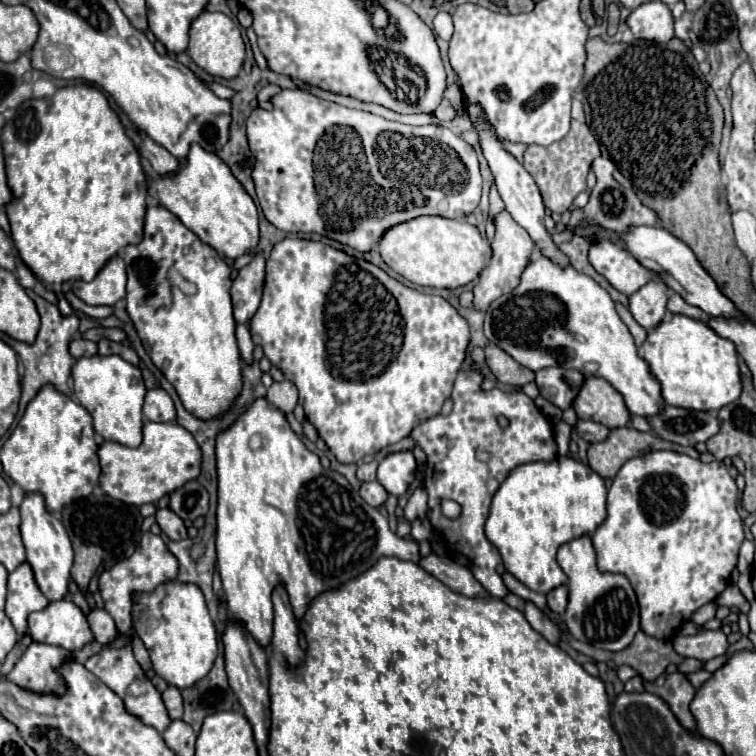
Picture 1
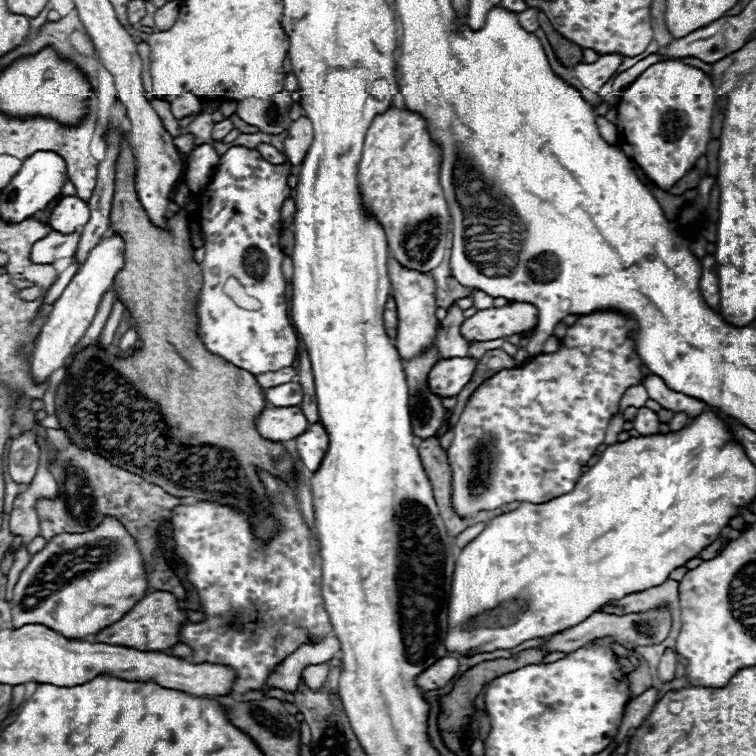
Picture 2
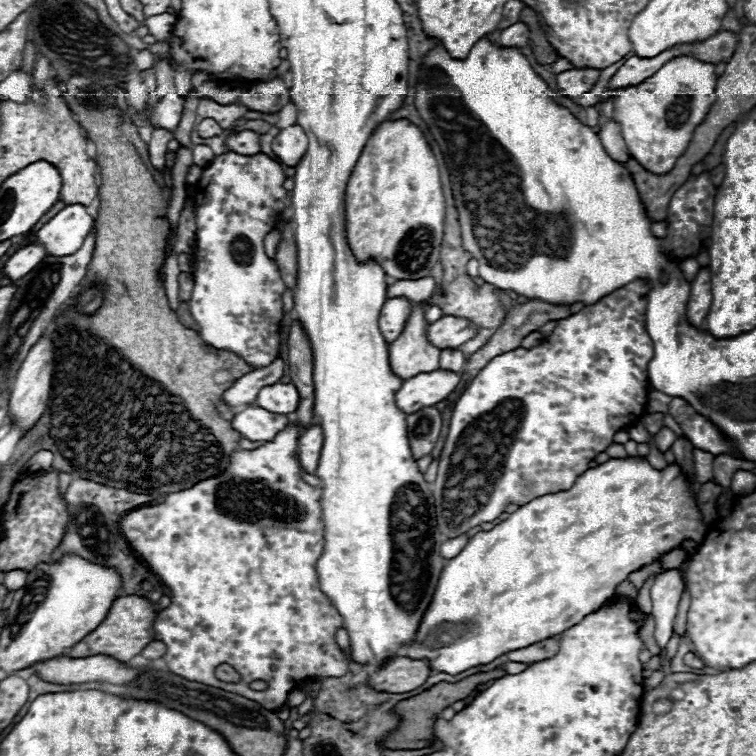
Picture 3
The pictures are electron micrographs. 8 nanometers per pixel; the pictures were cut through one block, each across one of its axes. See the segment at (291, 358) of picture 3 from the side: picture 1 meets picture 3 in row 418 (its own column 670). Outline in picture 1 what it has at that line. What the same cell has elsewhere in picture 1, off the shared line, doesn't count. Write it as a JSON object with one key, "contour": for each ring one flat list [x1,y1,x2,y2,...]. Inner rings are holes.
{"contour":[[670,294,668,298,668,310,672,314,684,314,684,316,690,316,690,318,696,318,696,320,702,320,702,322,708,322,708,314,704,314,700,308,696,306,690,306,684,302,684,298,680,298,680,294]]}

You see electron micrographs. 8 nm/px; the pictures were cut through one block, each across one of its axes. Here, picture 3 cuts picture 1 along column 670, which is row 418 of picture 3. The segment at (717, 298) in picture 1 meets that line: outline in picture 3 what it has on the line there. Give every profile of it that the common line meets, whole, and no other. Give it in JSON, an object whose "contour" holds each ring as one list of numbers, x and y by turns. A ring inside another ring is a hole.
{"contour":[[250,406,234,416,232,426,252,442,270,442,288,422,290,418,286,414,274,414,260,406]]}

